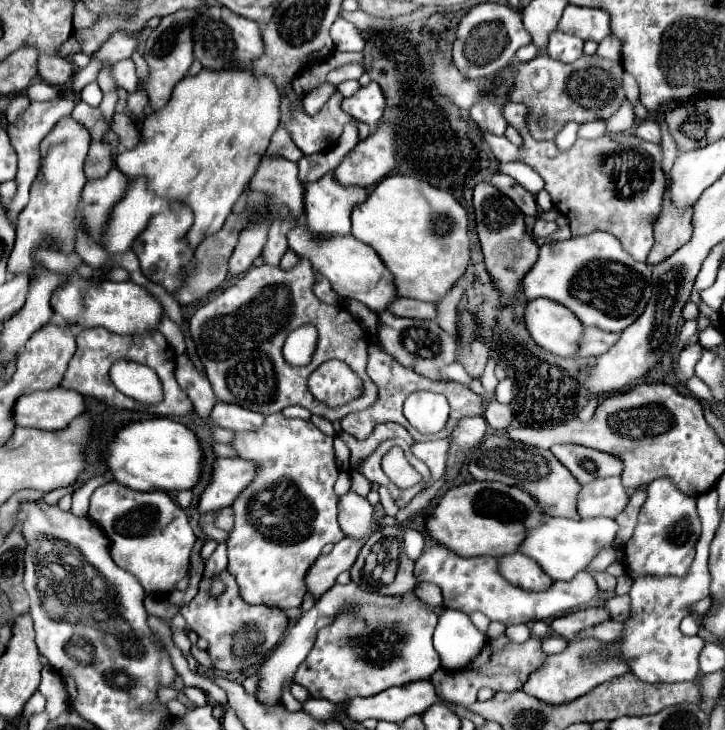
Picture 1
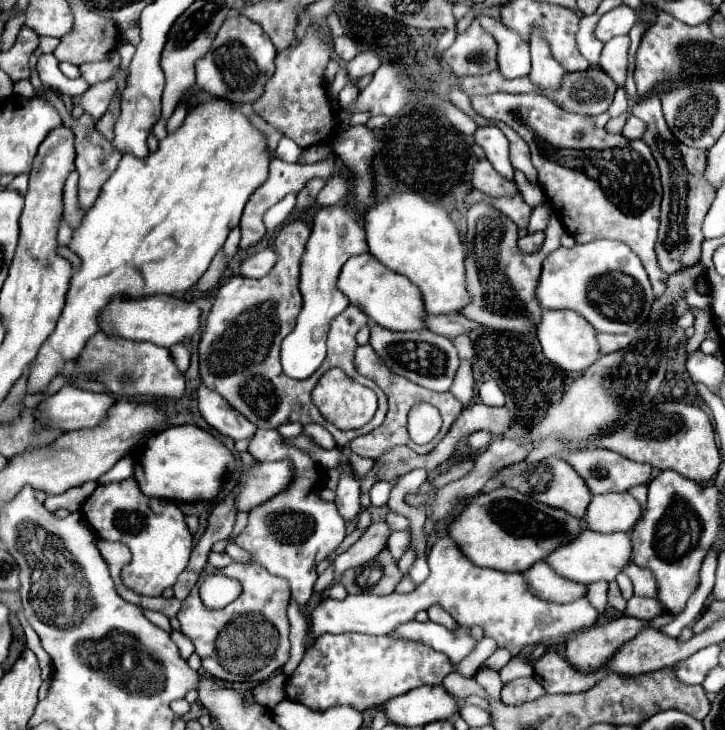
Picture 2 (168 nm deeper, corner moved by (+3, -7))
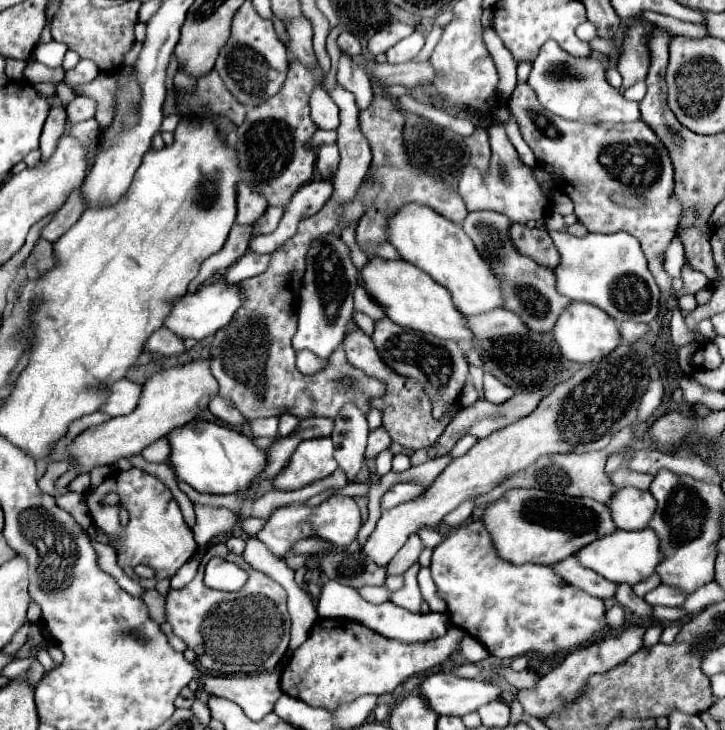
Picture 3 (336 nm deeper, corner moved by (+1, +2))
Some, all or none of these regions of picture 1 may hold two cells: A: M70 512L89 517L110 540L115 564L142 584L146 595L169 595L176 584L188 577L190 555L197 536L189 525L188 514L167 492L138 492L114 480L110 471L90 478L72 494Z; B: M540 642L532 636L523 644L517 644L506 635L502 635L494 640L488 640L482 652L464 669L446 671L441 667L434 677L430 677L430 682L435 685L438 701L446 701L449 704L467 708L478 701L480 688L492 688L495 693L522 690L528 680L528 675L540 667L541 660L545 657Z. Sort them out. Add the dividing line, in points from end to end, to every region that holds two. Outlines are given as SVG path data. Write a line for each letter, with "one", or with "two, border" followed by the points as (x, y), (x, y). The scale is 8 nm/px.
A: two, border (113, 480), (103, 483), (91, 494), (87, 511), (88, 516)
B: one

